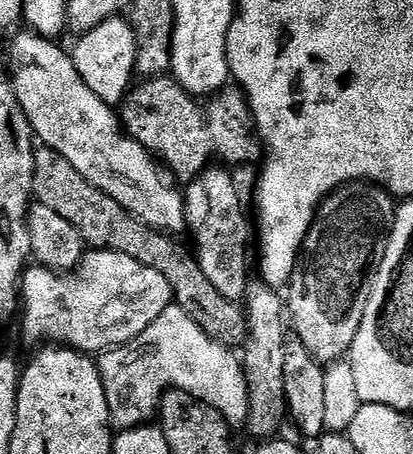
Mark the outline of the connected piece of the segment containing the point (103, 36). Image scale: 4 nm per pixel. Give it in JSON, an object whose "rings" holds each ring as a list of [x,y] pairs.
{"rings":[[[129,18],[105,19],[79,39],[82,40],[72,50],[72,58],[84,85],[88,85],[88,89],[92,89],[100,101],[111,105],[121,104],[131,90],[130,78],[136,75],[136,37]]]}

